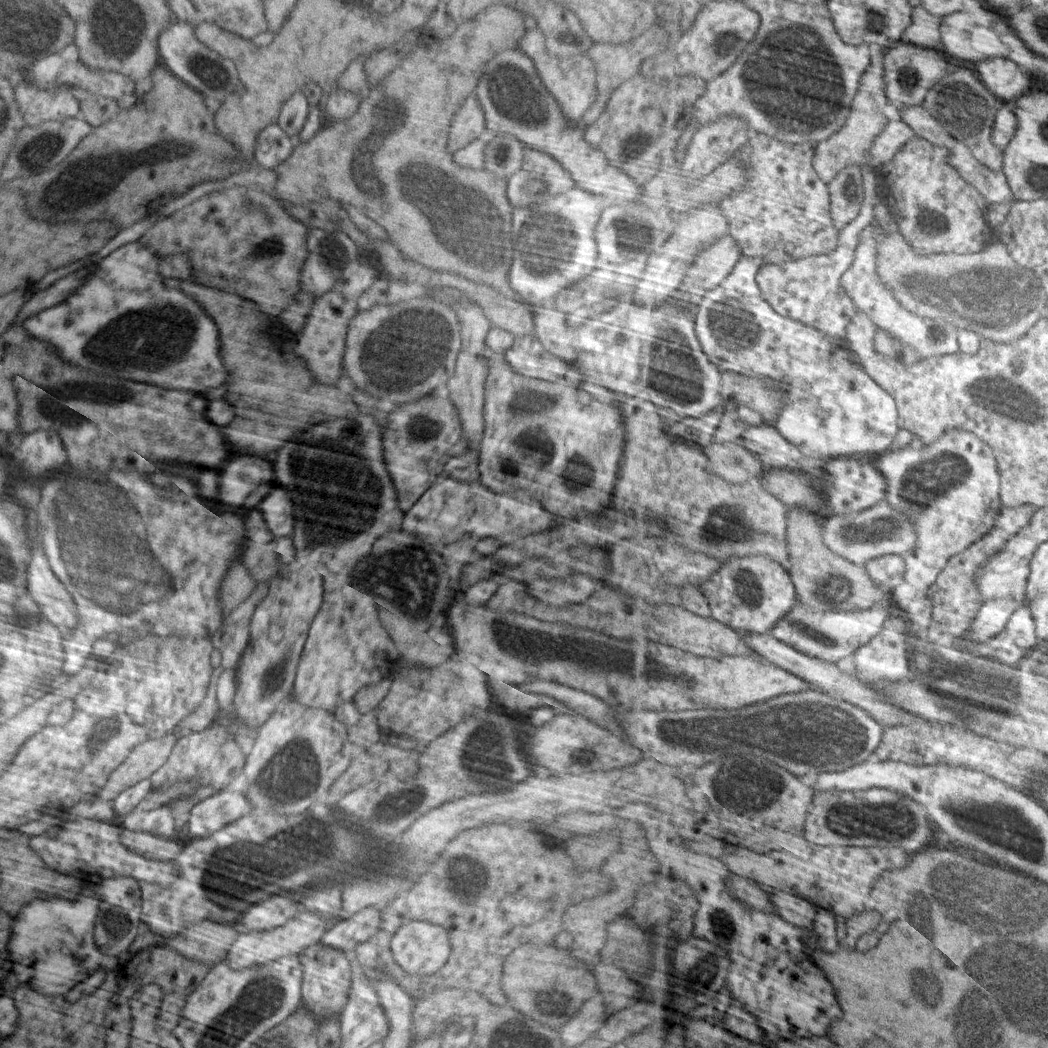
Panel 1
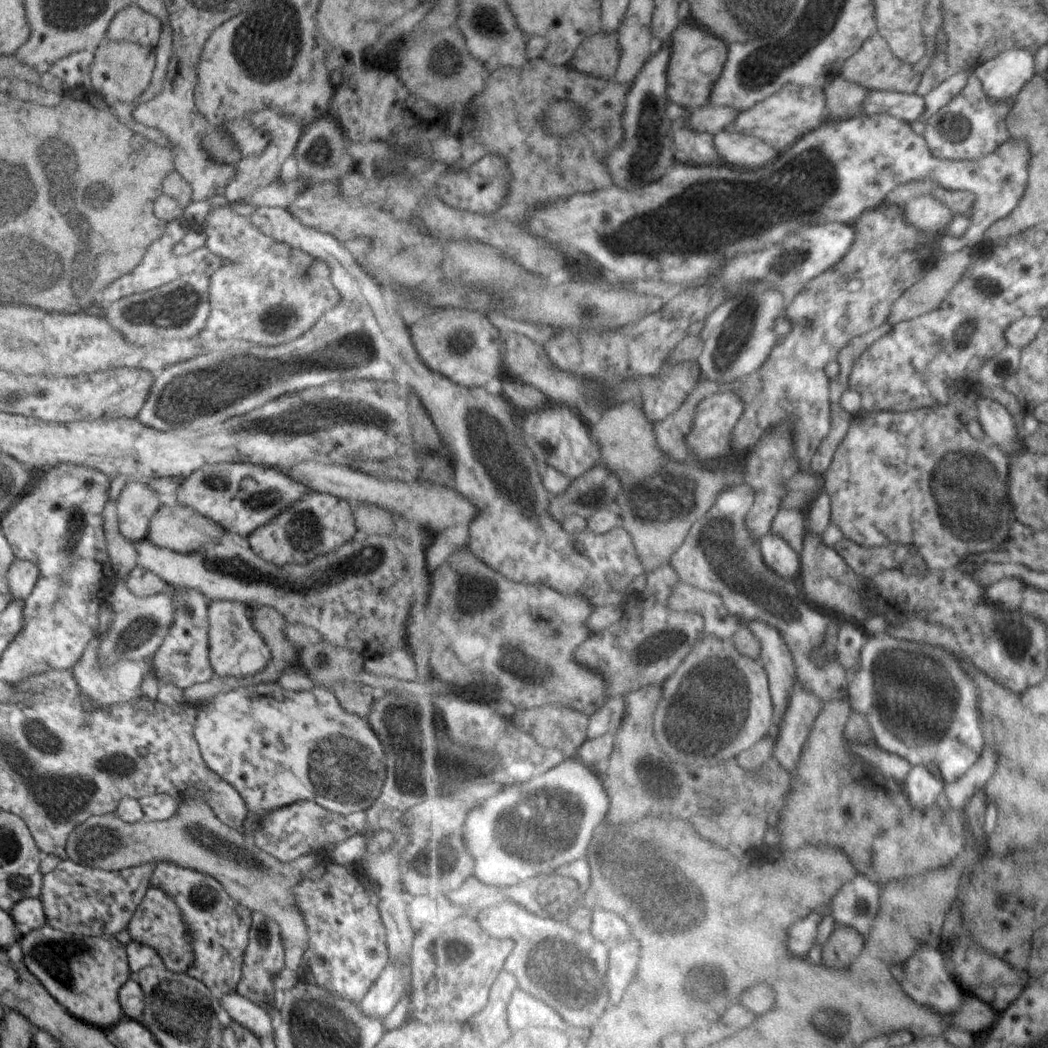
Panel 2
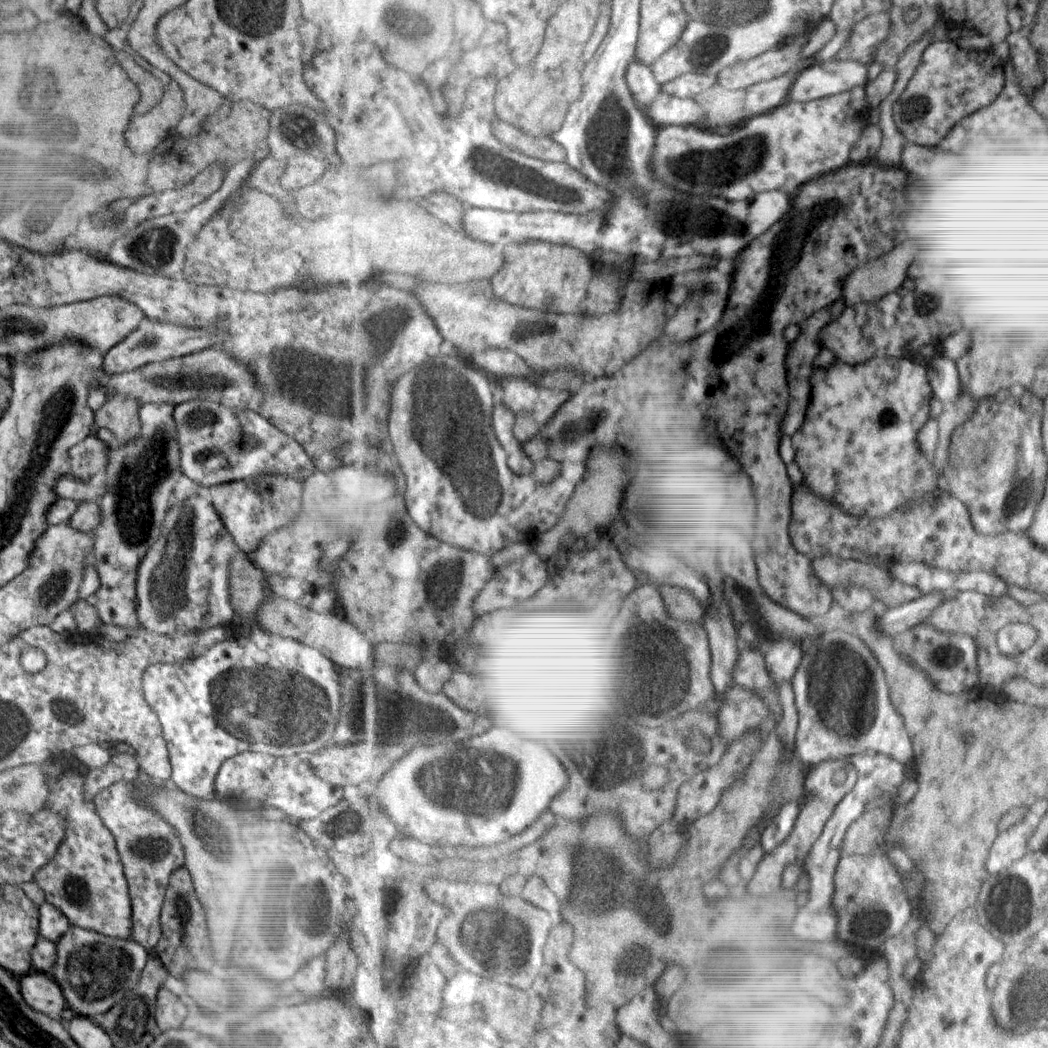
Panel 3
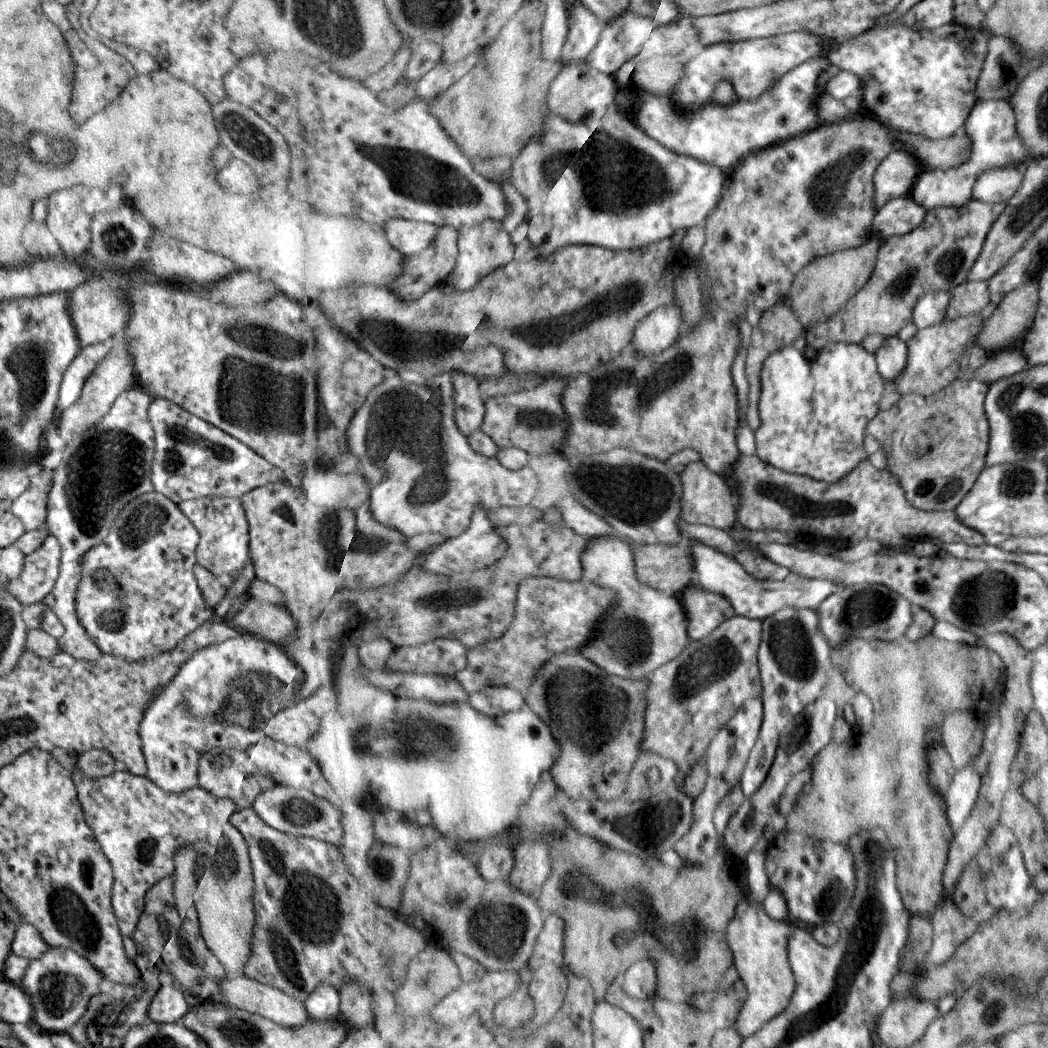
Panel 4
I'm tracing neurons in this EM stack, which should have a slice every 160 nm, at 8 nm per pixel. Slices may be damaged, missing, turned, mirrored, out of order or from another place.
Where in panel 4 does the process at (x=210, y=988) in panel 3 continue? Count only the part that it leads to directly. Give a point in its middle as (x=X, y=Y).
(x=244, y=993)

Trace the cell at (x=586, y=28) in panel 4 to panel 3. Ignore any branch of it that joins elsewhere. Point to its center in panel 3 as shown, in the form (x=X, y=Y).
(x=641, y=78)

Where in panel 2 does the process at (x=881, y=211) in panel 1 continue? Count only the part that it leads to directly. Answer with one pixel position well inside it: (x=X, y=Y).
(x=196, y=839)

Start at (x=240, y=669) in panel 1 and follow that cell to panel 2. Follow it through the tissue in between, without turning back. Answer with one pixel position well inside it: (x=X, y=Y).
(x=771, y=466)

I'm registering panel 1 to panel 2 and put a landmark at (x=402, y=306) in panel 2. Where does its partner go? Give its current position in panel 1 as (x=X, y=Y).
(x=656, y=786)

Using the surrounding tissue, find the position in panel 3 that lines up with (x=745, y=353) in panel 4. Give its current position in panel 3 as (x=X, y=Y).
(x=777, y=352)

